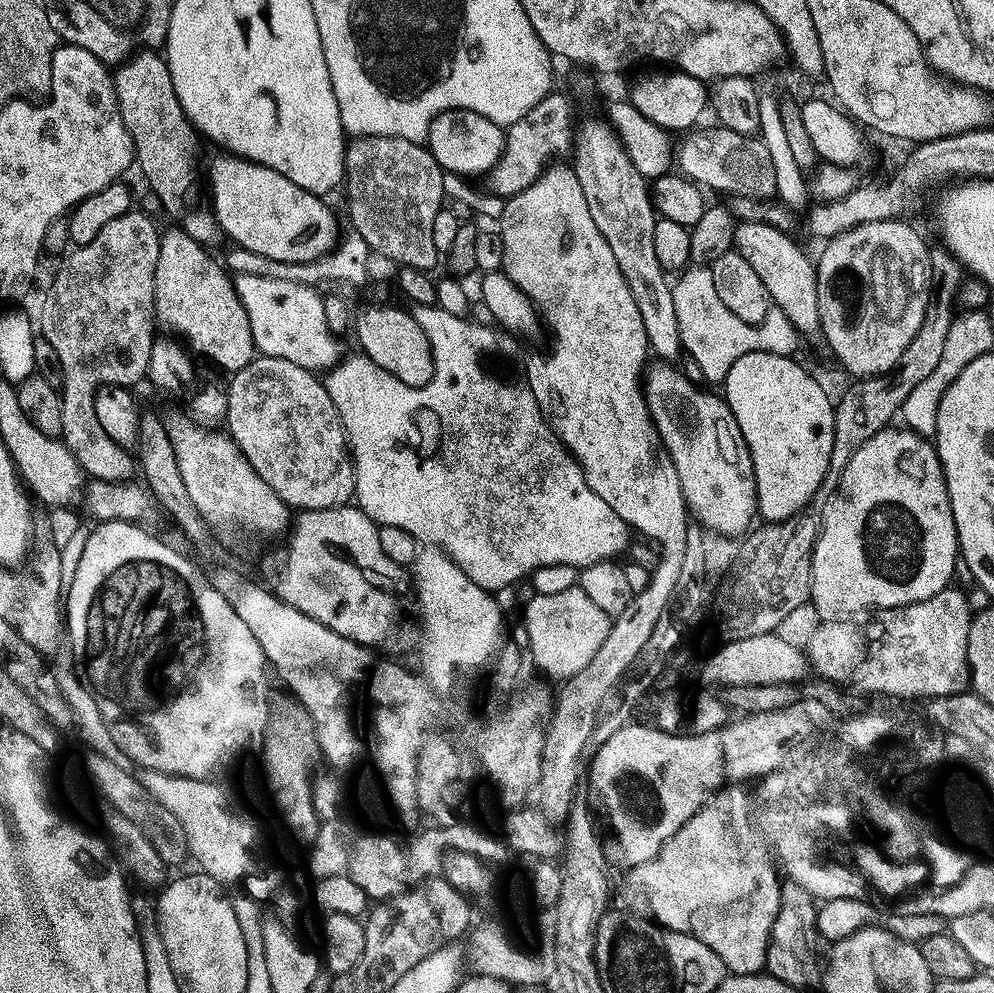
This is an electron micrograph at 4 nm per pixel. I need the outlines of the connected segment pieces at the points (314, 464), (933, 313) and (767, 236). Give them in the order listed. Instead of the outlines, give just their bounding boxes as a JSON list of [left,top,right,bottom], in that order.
[[226,355,356,512],[833,244,964,460],[732,220,820,338]]

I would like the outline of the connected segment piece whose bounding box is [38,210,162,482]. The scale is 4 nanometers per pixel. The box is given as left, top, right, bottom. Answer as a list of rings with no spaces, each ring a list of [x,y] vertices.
[[[131,210],[122,214],[121,217],[114,218],[112,222],[107,222],[106,226],[95,235],[90,242],[80,247],[73,247],[72,253],[68,256],[68,261],[61,266],[56,272],[56,277],[52,280],[52,289],[48,292],[48,297],[44,300],[44,309],[40,312],[40,320],[38,316],[38,332],[44,336],[46,341],[54,346],[55,353],[58,354],[59,361],[62,364],[62,430],[60,436],[64,445],[72,451],[74,458],[79,462],[81,468],[92,480],[105,480],[106,482],[122,482],[123,480],[131,481],[137,475],[138,464],[134,459],[133,453],[127,447],[118,442],[114,442],[114,438],[110,438],[110,434],[106,434],[106,430],[102,430],[101,424],[98,422],[98,414],[94,412],[94,396],[104,384],[123,384],[125,386],[133,386],[139,380],[143,381],[148,374],[148,363],[150,362],[150,354],[152,353],[152,342],[154,333],[152,331],[158,328],[156,319],[156,299],[154,298],[154,270],[158,266],[158,246],[160,245],[161,229],[156,229],[156,224],[144,212]]]

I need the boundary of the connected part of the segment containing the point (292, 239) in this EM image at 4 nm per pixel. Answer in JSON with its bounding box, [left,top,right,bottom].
[206,154,340,264]

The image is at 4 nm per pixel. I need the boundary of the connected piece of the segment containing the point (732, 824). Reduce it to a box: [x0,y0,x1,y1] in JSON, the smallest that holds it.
[624,786,782,976]

